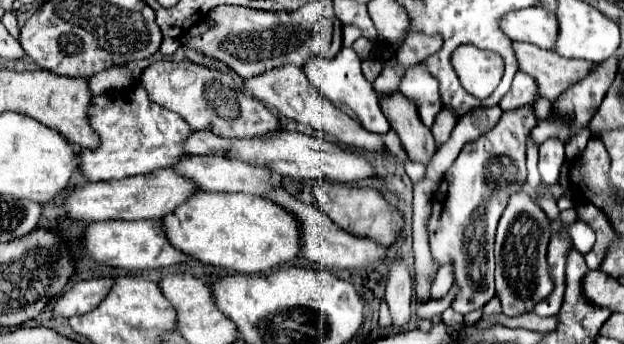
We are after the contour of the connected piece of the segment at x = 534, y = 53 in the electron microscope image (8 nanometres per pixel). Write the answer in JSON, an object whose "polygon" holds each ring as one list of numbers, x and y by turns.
{"polygon":[[513,43,521,71,529,73,537,85,541,97,555,101,573,83,585,79,597,63,585,63,583,59,565,59,555,51,541,49,531,43]]}

